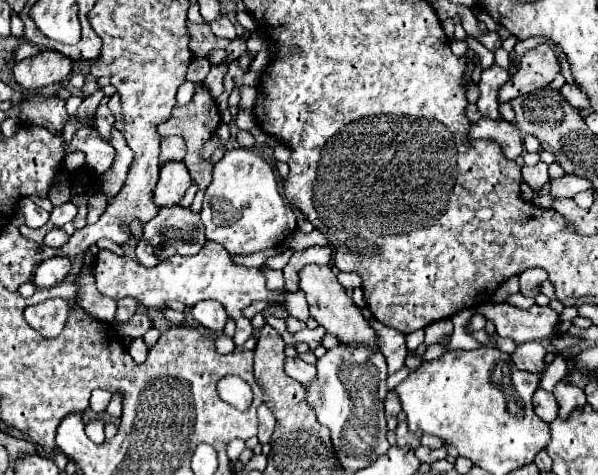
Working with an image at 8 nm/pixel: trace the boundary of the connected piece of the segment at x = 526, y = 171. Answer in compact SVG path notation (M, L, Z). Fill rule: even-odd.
M539 162L537 166L523 166L521 172L523 172L523 180L531 188L537 188L537 190L549 180L549 176L547 176L547 164L545 162Z

